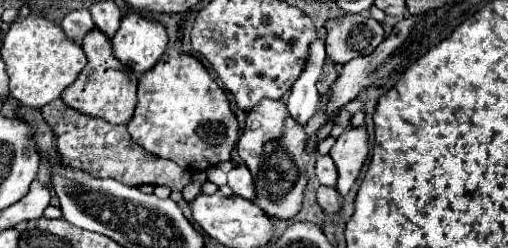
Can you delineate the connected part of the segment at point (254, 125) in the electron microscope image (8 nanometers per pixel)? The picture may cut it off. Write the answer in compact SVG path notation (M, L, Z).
M265 98L247 114L247 124L237 142L237 152L253 174L257 192L253 202L261 206L269 218L291 220L301 210L303 190L307 186L307 170L303 162L305 138L305 128L289 116L283 100Z

